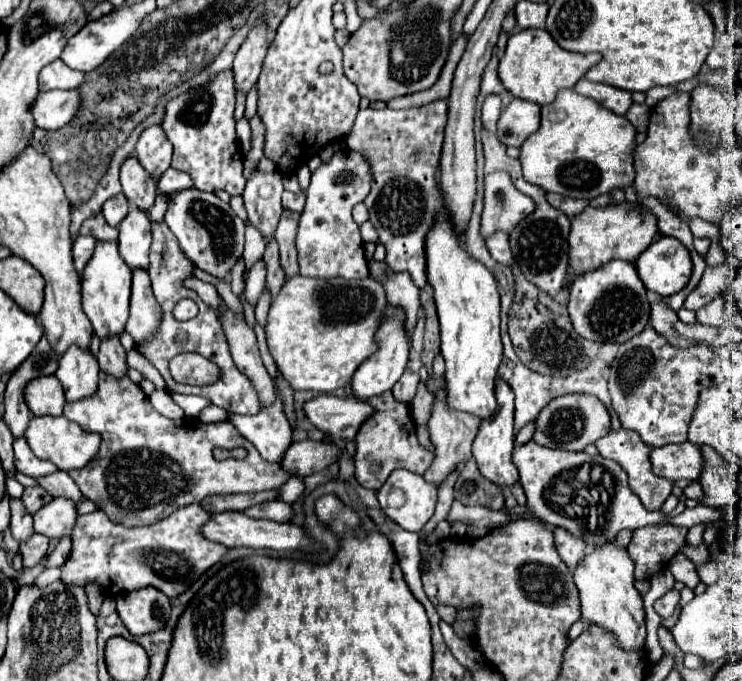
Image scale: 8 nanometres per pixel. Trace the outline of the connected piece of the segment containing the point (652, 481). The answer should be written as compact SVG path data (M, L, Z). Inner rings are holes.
M626 428L612 430L612 432L608 432L604 438L600 438L596 442L596 448L598 448L598 452L604 458L616 460L628 472L630 488L638 494L638 498L642 500L646 510L658 510L664 504L664 500L672 494L672 484L674 482L668 480L668 478L660 478L660 476L656 476L652 472L652 464L650 464L650 450L652 450L652 446L644 444L642 438L634 430L626 430Z

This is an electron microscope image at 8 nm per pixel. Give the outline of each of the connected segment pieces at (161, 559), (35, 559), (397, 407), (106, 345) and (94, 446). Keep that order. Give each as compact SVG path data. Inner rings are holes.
M198 504L182 506L156 524L134 528L112 522L102 510L78 516L72 530L70 556L60 566L60 580L76 586L86 586L90 580L114 596L154 586L174 598L226 554L226 546L202 538L200 526L206 518L210 518L210 514Z
M34 534L30 536L26 542L20 542L20 550L22 550L22 560L24 560L24 568L36 566L40 564L46 554L48 554L48 538L42 534Z
M392 392L372 396L364 402L370 404L376 414L372 414L366 420L366 424L360 426L360 430L356 434L356 454L354 454L356 472L354 472L354 476L356 476L358 484L364 488L380 490L382 484L386 482L386 478L390 476L390 472L396 468L406 468L410 472L424 474L430 468L434 454L430 450L422 448L416 440L416 424L410 414L410 406L392 398ZM372 464L380 464L380 470L372 472L370 470Z
M106 336L106 338L102 338L100 352L98 352L98 362L100 362L102 370L106 370L108 374L114 374L118 378L128 372L126 350L122 348L118 336Z
M64 416L32 418L30 426L26 430L26 440L30 442L30 448L34 450L34 454L38 454L38 458L52 460L58 466L58 470L74 470L74 468L86 466L98 454L98 448L102 442L100 434L86 432Z

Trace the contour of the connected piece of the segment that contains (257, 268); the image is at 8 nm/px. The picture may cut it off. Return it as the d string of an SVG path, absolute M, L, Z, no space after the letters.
M260 258L252 268L250 268L250 274L248 274L248 282L246 282L246 300L254 306L256 300L260 298L262 290L264 290L264 284L266 284L266 264L264 260Z

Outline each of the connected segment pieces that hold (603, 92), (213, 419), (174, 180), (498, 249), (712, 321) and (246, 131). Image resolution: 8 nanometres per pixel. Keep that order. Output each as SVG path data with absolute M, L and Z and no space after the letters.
M582 78L574 90L582 96L588 96L592 100L596 100L598 104L602 104L604 108L612 110L614 114L618 116L624 116L632 104L632 96L630 92L626 90L620 90L620 88L614 88L614 86L608 86L608 84L596 84L596 82L590 82L586 78Z
M210 405L204 408L198 415L198 420L208 423L217 423L227 420L228 413L223 408L220 408L216 405Z
M168 168L158 180L156 180L156 188L160 190L160 192L164 192L164 194L170 194L170 192L174 192L174 190L182 190L182 188L186 188L186 186L192 186L192 182L190 182L190 176L188 174L182 174L182 172L178 172L178 170L174 170L174 168Z
M494 234L486 240L486 246L490 250L490 256L500 262L502 266L512 266L514 264L514 256L510 252L510 246L508 246L508 236L506 234Z
M718 294L718 298L710 302L710 306L704 306L702 310L696 312L696 322L706 326L722 326L724 324L722 308L724 308L724 300L722 300L722 294Z
M240 118L236 122L236 140L238 140L238 146L242 148L242 152L250 152L250 142L252 142L252 130L250 130L250 120L248 118Z

